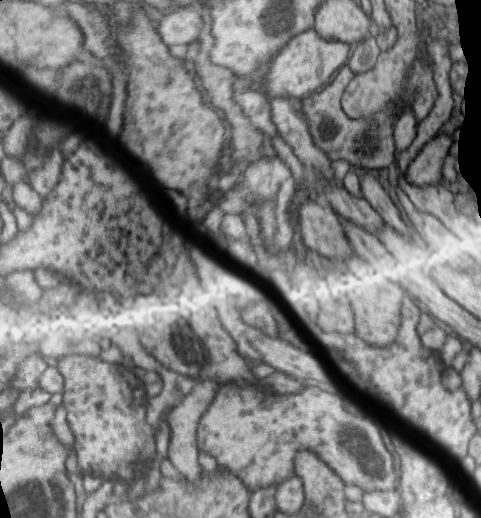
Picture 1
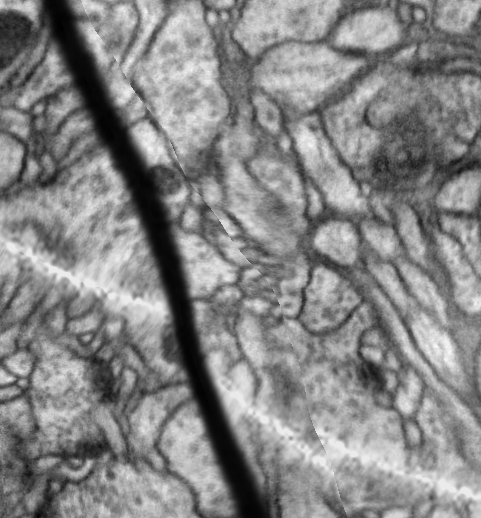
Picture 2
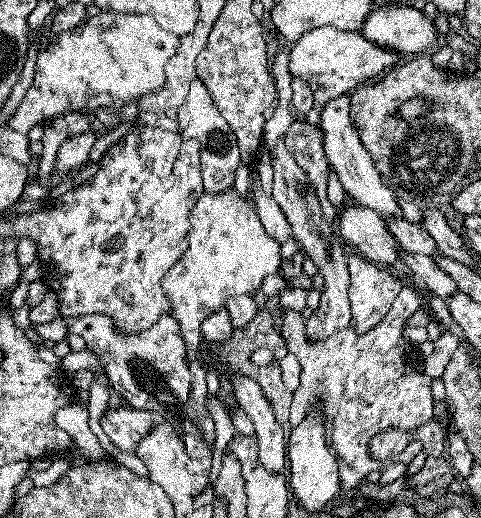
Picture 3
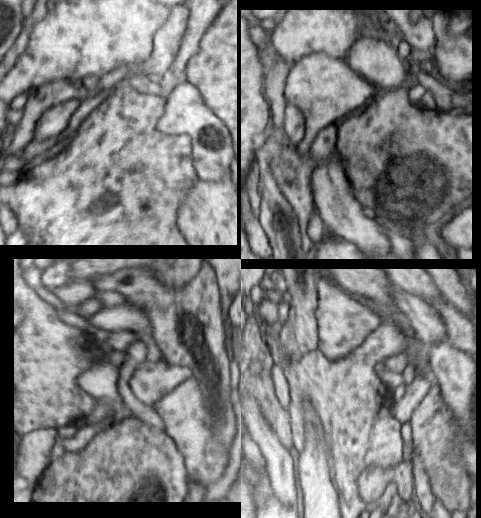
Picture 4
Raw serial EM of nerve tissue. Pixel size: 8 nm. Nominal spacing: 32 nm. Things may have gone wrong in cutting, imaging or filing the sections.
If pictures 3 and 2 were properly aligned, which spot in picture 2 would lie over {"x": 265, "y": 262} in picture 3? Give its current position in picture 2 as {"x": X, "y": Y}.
{"x": 220, "y": 275}

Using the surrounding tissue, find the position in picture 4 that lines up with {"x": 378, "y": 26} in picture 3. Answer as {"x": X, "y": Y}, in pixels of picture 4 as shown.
{"x": 363, "y": 57}

